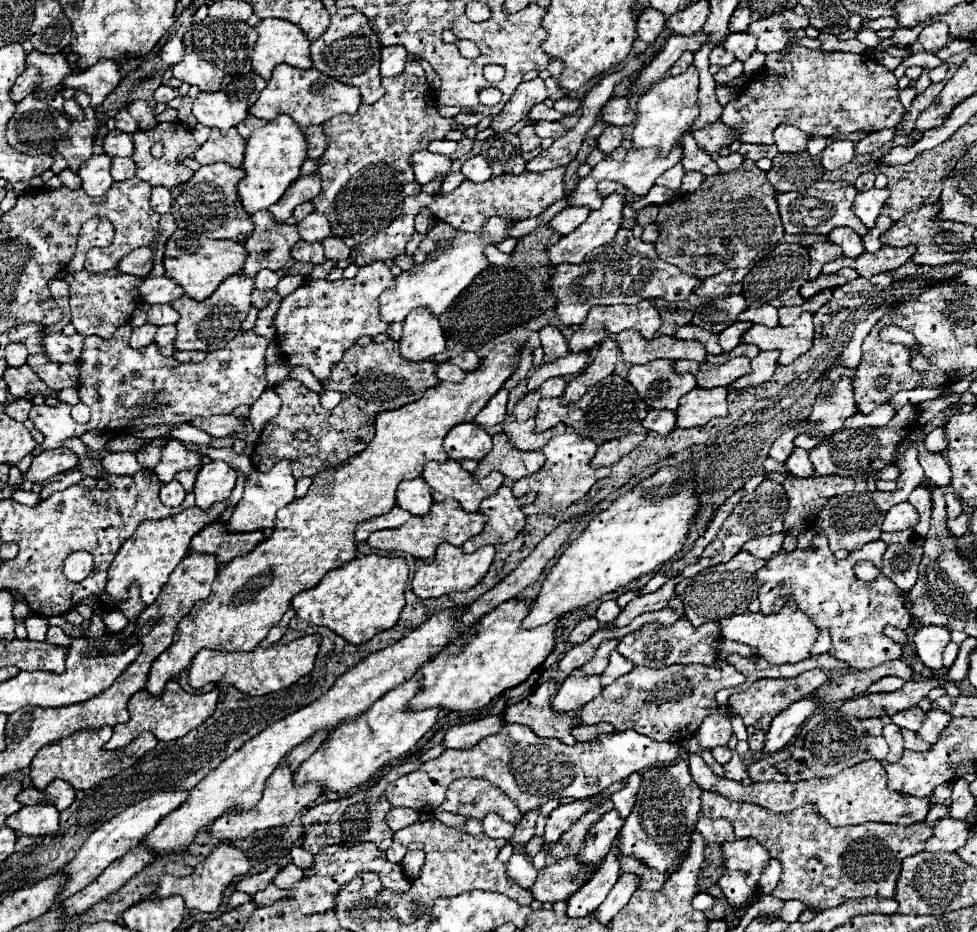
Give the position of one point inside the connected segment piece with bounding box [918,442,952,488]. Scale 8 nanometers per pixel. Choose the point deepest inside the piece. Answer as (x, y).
(937, 470)

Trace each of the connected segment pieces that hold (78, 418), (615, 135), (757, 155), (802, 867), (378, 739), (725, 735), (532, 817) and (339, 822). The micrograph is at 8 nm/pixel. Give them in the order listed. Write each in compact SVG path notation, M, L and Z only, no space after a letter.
M79 403L73 406L71 416L78 423L88 423L90 420L90 409L88 406Z
M608 126L608 128L600 134L600 138L598 138L598 148L608 156L614 148L618 148L618 146L622 144L622 140L624 140L622 128L620 128L620 126Z
M742 144L740 150L738 150L744 158L750 158L750 160L760 160L760 158L774 158L778 154L776 146L756 146L756 144Z
M702 792L702 814L708 818L728 818L736 838L758 840L772 858L782 864L782 878L772 890L780 900L800 900L820 910L840 906L850 898L882 896L892 898L896 876L904 858L924 850L924 842L932 836L932 826L924 822L912 826L896 824L860 824L860 826L830 826L816 810L806 804L786 814L774 814L746 802L730 802L712 792Z
M418 670L412 680L406 680L400 688L384 694L358 718L338 726L328 740L296 770L294 780L298 782L320 782L326 792L348 792L354 786L368 782L384 764L390 764L406 756L418 740L436 724L440 708L410 710L410 700L420 690L422 672Z
M720 708L716 714L704 718L704 724L696 732L696 740L702 748L712 750L716 746L726 746L732 736L732 724L728 718L728 708Z
M534 808L534 810L530 810L530 812L524 814L522 822L516 826L514 834L510 836L510 842L512 842L512 844L524 844L524 842L528 842L528 840L534 836L534 828L536 828L536 818L538 818L538 814L540 814L538 808Z
M408 760L404 764L396 764L390 768L390 772L386 776L382 776L374 786L358 790L350 796L342 796L338 800L330 800L330 802L322 802L318 806L312 806L304 816L302 816L302 826L304 826L304 844L302 848L318 854L324 846L332 846L332 844L362 844L362 842L374 842L380 850L388 850L392 844L392 830L386 824L386 810L390 808L388 800L386 800L386 784L400 778L402 774L408 774L412 770L416 770L420 766L418 760Z

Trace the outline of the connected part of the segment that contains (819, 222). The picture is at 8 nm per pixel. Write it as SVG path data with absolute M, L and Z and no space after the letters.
M816 182L804 192L778 192L776 202L786 234L828 234L836 226L848 226L858 236L864 236L868 228L852 214L852 202L858 190L850 182Z

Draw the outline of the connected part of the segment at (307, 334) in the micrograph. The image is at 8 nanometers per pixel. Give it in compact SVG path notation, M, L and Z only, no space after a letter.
M376 260L358 268L352 280L314 280L288 294L276 312L276 344L290 366L306 366L318 380L328 380L332 366L344 356L356 338L386 332L388 324L378 318L378 296L394 284L392 270Z

